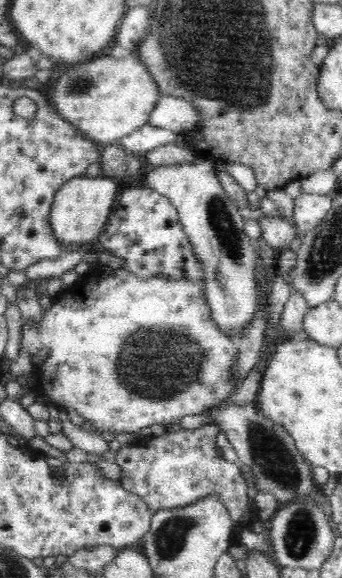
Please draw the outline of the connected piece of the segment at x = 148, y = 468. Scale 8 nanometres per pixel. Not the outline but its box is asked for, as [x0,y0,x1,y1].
[116,423,259,539]

